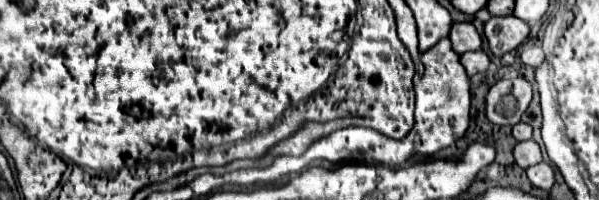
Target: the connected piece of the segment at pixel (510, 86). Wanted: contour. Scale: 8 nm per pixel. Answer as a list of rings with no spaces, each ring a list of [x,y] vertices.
[[[523,76],[499,80],[487,94],[487,118],[499,126],[515,126],[529,108],[533,88]]]

